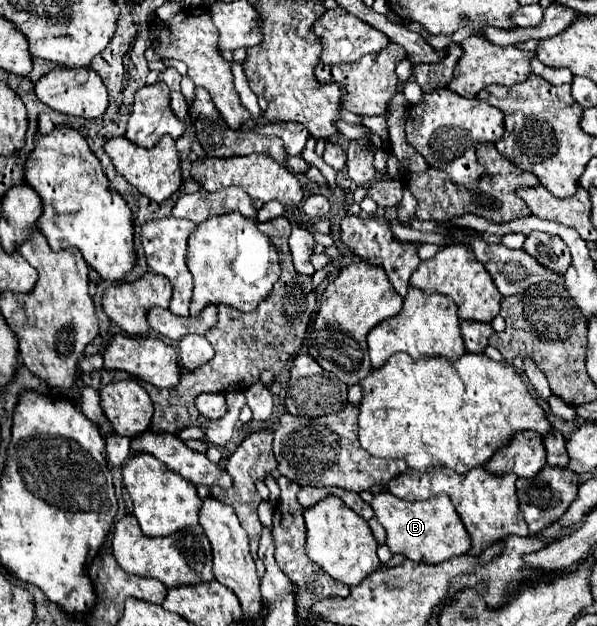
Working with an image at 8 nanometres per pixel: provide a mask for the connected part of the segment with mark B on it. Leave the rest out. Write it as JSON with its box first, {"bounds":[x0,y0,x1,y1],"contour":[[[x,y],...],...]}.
{"bounds":[371,491,471,565],"contour":[[[381,491],[373,495],[371,507],[375,511],[377,521],[385,527],[387,539],[385,545],[393,553],[403,553],[407,559],[425,565],[437,565],[451,557],[463,555],[471,547],[469,533],[465,531],[463,521],[459,519],[449,495],[435,495],[425,501],[405,501],[397,499],[389,491]]]}

